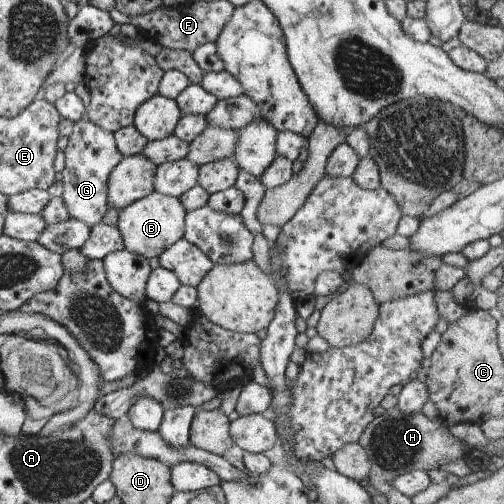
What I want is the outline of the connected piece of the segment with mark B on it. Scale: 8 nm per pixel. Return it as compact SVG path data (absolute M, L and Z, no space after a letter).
M154 190L144 198L120 209L116 228L120 231L126 250L150 259L153 256L160 256L165 249L185 236L186 213L187 210L179 198L163 195Z

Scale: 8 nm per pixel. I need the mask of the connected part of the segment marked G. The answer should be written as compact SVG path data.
M84 119L75 122L64 152L65 167L61 172L63 184L61 199L65 202L72 219L93 227L101 222L110 206L107 201L107 180L123 154L117 149L113 133Z

